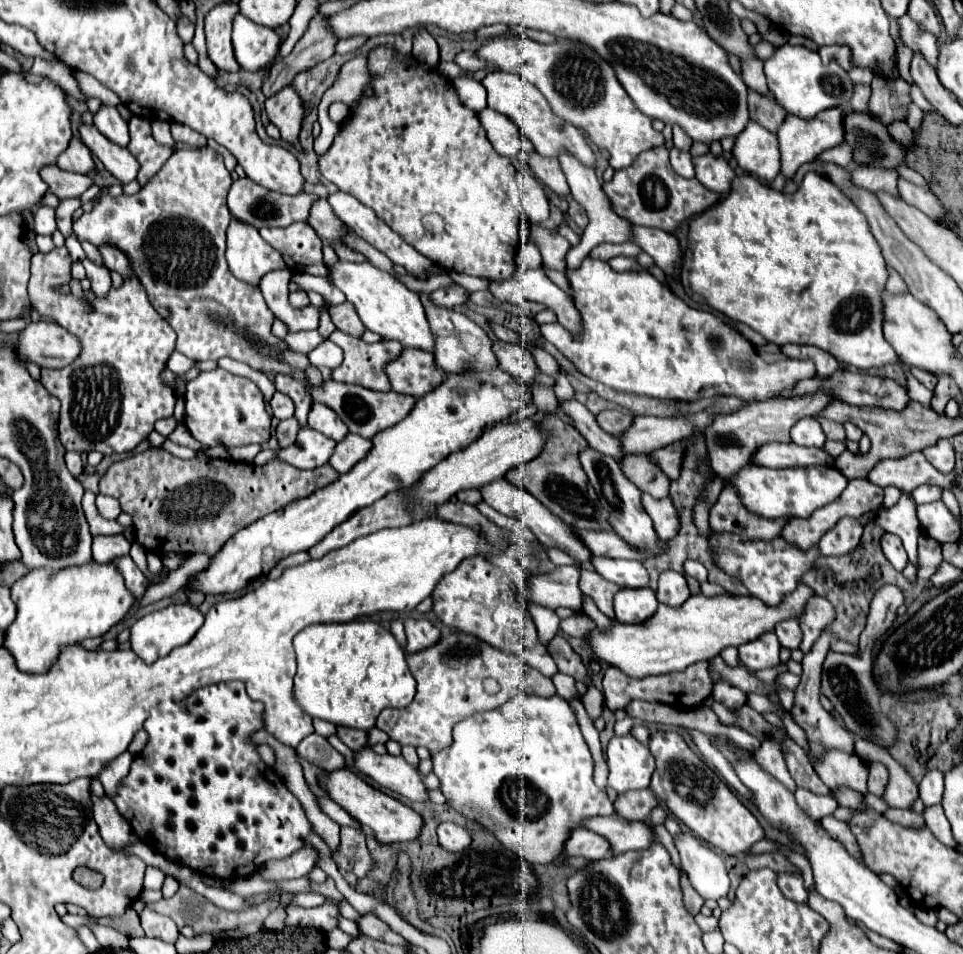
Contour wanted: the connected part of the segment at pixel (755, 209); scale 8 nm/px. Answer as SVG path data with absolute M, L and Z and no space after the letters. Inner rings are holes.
M807 172L807 176L803 178L799 190L793 192L793 194L785 194L785 192L765 188L753 176L735 178L731 194L723 202L719 202L717 206L705 210L701 216L695 216L689 222L689 246L685 250L685 264L683 264L683 274L681 274L681 282L685 284L685 288L689 288L689 292L693 292L693 298L697 302L707 304L713 310L717 310L717 312L721 312L721 314L725 314L725 316L729 316L733 320L745 322L755 332L759 332L767 342L773 342L777 346L783 346L787 343L817 346L817 348L829 352L831 356L835 356L839 362L851 364L851 366L861 368L861 370L881 368L881 366L887 366L887 364L899 366L903 370L903 374L905 374L909 398L922 405L930 406L931 390L927 390L923 384L919 384L917 379L911 376L909 368L897 358L897 352L883 338L883 290L885 290L887 278L889 278L889 270L887 270L887 264L883 260L881 246L877 246L877 240L873 238L865 216L853 206L853 202L849 198L845 198L841 194L841 190L837 186L833 186L827 178L821 178L815 172Z

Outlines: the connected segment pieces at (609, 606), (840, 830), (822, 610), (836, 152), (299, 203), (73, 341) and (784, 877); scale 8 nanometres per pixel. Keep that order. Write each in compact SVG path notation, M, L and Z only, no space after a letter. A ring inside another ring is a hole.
M581 570L581 582L579 582L583 594L589 594L597 608L613 618L613 596L619 590L613 582L603 580L597 572L593 570Z
M827 816L827 818L823 818L821 822L823 822L823 828L829 832L831 838L835 838L837 842L841 842L841 844L845 846L845 850L847 850L855 860L863 862L863 860L861 860L861 850L859 850L857 840L853 838L853 832L851 832L851 828L849 828L847 822L837 820L837 818L833 818L833 816Z
M813 596L809 600L809 604L805 606L805 614L799 618L801 630L803 630L803 642L799 648L803 650L803 654L807 654L813 642L823 634L823 630L831 626L833 614L835 614L833 604L829 604L827 598Z
M839 144L831 150L827 150L825 154L819 154L819 160L833 162L833 164L839 164L843 168L851 168L851 150L845 144Z
M239 178L233 182L229 196L227 196L227 206L231 210L231 214L255 228L261 226L289 226L293 222L303 222L309 214L309 206L313 202L313 194L297 194L297 198L289 198L287 194L277 194L273 190L265 190L263 186L257 186L257 182L253 182L251 178Z
M31 322L19 334L17 354L23 362L27 358L37 362L39 368L65 368L79 358L81 342L55 322Z
M789 872L789 874L777 874L777 876L779 876L779 888L785 898L795 900L795 902L807 902L807 890L799 874Z

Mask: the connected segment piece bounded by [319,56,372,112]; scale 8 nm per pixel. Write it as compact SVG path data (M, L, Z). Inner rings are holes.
M355 56L341 66L333 84L325 90L321 104L319 104L319 112L327 112L327 106L331 102L337 101L343 102L349 109L353 109L363 94L367 96L372 94L372 89L369 88L367 58Z

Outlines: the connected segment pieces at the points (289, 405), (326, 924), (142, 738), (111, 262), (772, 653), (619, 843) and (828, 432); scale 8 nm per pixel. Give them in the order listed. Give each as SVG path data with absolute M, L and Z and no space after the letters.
M275 392L273 400L271 400L271 406L273 406L273 414L275 414L275 418L279 418L279 420L291 418L291 416L293 416L293 410L295 410L291 398L285 396L285 394L281 394L281 392Z
M323 904L319 908L301 908L301 906L287 906L285 908L285 928L289 926L311 926L321 932L331 932L339 926L339 906L337 904Z
M140 730L136 733L131 744L129 745L128 751L131 752L133 755L139 754L143 748L145 747L148 741L148 735L145 730Z
M109 246L99 248L99 250L101 250L101 256L103 256L107 268L119 272L123 278L127 278L127 276L131 278L131 276L133 276L131 270L129 270L129 260L125 258L125 254L123 254L121 250L117 250L117 248L109 248Z
M767 632L747 644L739 646L739 660L751 670L763 670L763 668L775 668L781 664L779 660L779 640L775 632Z
M619 814L587 818L585 822L581 822L581 828L603 834L603 838L611 844L613 854L621 854L627 850L645 850L653 840L653 830L647 824L629 822Z
M819 418L819 422L821 422L821 428L825 428L825 436L829 440L841 440L841 424L839 422L833 422L827 418Z

